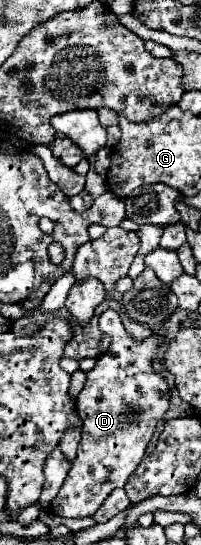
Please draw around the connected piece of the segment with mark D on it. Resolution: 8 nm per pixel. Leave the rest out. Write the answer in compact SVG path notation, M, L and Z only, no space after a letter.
M106 310L100 316L100 330L108 336L112 336L112 346L106 354L98 356L96 366L88 372L88 380L84 388L80 390L76 398L76 408L78 416L82 416L82 440L78 444L78 454L76 460L72 462L72 468L66 476L64 486L60 488L58 496L54 498L54 504L50 504L48 512L58 514L58 516L68 516L68 518L90 518L94 512L102 506L106 496L114 488L122 488L130 474L138 468L146 454L146 446L156 430L156 424L164 418L168 406L170 406L170 388L168 382L162 374L158 374L152 368L152 360L158 354L160 344L164 338L158 332L152 332L144 340L134 340L132 336L126 334L120 316L116 310Z

